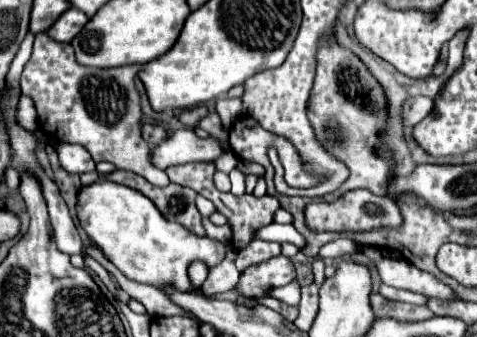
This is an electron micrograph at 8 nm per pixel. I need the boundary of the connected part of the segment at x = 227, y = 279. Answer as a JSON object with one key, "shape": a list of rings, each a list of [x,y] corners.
{"shape":[[[228,243],[224,261],[222,261],[220,265],[216,265],[216,267],[210,269],[208,279],[206,279],[204,285],[202,285],[202,293],[204,293],[204,295],[216,295],[216,293],[234,289],[234,285],[238,283],[238,269],[236,269],[236,265],[234,265],[236,253],[238,253],[238,251],[232,247],[232,243]]]}

